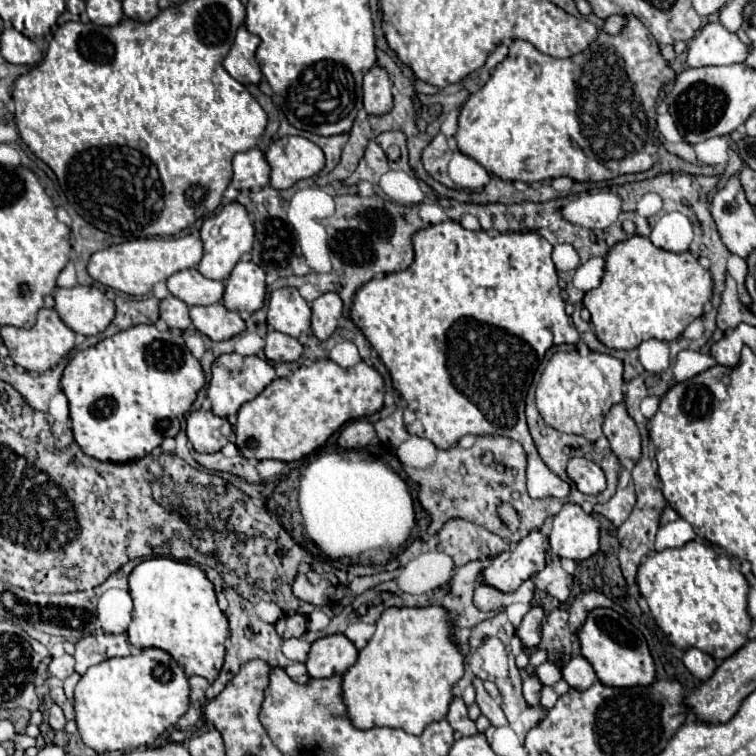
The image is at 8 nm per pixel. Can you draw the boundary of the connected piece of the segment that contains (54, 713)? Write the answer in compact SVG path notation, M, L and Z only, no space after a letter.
M51 705L51 709L49 709L49 725L55 729L55 731L59 731L59 729L63 729L65 727L65 717L63 717L63 711L61 711L61 707L59 705Z

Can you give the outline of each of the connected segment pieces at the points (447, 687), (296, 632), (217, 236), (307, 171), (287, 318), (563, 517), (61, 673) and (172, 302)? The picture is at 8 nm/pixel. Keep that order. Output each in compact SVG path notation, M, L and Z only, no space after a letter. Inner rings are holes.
M441 605L387 609L377 621L375 635L367 647L359 651L357 663L343 675L343 701L353 725L357 729L397 727L411 735L421 735L429 723L445 719L447 705L455 699L451 687L465 673L465 655L461 653L461 647L455 645L453 633L453 619Z
M295 613L295 615L287 617L287 627L285 627L285 633L283 633L285 639L301 637L305 631L307 631L307 617L305 615Z
M239 203L225 205L219 213L211 215L203 221L201 241L205 247L205 255L203 255L201 263L197 265L197 271L201 275L205 275L207 279L215 279L215 281L227 279L229 273L233 271L233 267L237 265L237 261L241 259L241 255L251 251L253 239L255 239L255 229L253 229L253 223L251 223L245 207Z
M281 137L270 144L265 153L271 165L271 185L289 189L293 183L313 177L325 167L325 155L319 145L305 137Z
M295 287L275 289L267 303L267 323L291 337L311 329L311 307Z
M565 503L555 515L549 545L559 557L573 561L589 559L599 549L599 521L585 513L581 505Z
M61 655L61 657L55 657L49 665L49 673L57 679L67 679L75 669L75 659L71 655Z
M177 297L163 299L159 311L161 311L161 319L169 325L169 329L187 329L191 325L189 305Z

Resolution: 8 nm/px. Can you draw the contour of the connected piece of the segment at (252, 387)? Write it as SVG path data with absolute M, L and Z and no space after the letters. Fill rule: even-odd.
M237 353L221 355L213 363L213 377L211 377L209 387L207 387L207 397L213 405L211 411L219 417L235 415L243 403L255 399L275 377L277 375L275 375L273 365L269 365L267 361L263 361L255 355L251 355L251 357L243 357L243 355L237 355Z

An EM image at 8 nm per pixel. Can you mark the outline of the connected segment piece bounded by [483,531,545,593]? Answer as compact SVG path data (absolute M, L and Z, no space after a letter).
M531 531L523 537L513 551L493 557L493 565L483 569L483 583L499 591L515 591L531 575L545 569L545 535Z

